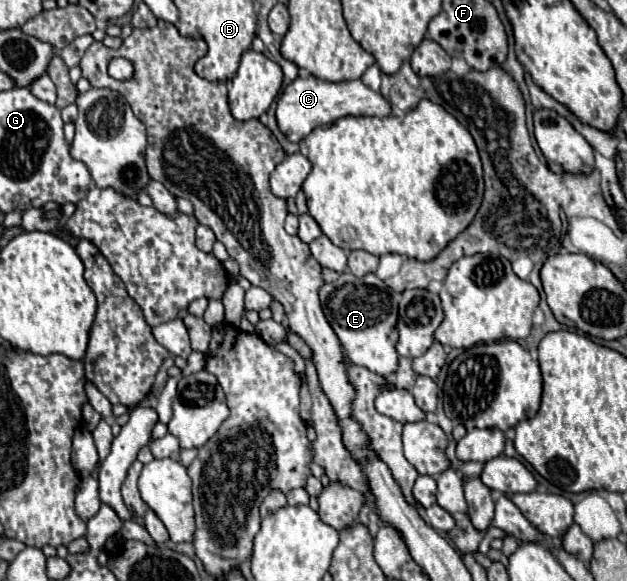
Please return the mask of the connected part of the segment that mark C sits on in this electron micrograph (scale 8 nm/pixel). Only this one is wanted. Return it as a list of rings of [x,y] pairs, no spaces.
[[[316,77],[306,79],[294,79],[284,93],[278,99],[276,107],[276,121],[280,131],[286,135],[288,141],[302,141],[314,127],[334,123],[340,117],[346,115],[376,115],[386,117],[390,115],[390,103],[370,87],[366,87],[362,81],[344,81],[344,83],[328,83]]]

